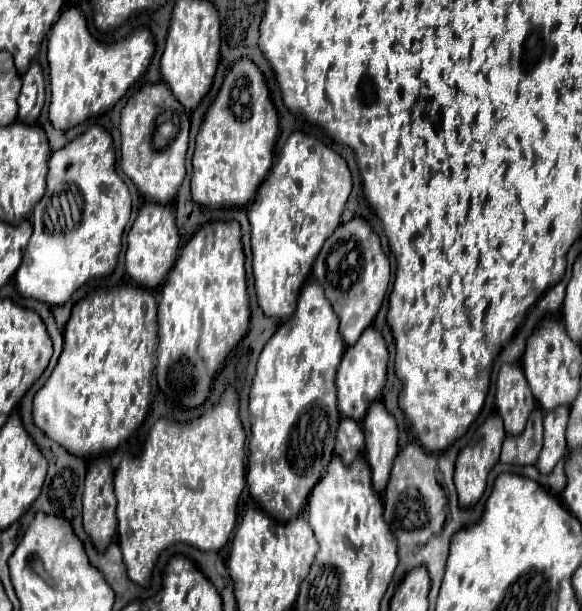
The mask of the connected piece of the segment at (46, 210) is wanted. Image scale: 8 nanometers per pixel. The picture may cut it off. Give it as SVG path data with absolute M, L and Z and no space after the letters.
M94 124L50 156L46 194L30 214L32 236L16 272L18 292L56 306L90 278L112 274L130 208L130 192L116 172L112 136Z

